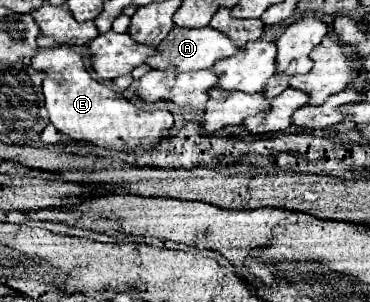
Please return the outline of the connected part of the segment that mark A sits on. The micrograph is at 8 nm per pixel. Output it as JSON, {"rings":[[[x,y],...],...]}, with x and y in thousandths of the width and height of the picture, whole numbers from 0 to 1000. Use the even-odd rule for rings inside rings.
{"rings":[[[557,86],[557,93],[470,93],[432,146],[427,146],[427,172],[416,185],[405,185],[395,199],[395,212],[405,212],[411,225],[432,225],[432,232],[465,232],[465,238],[519,238],[519,232],[551,232],[551,225],[573,225],[584,199],[600,192],[622,192],[627,179],[643,179],[649,159],[616,126],[605,119],[595,99]]]}

